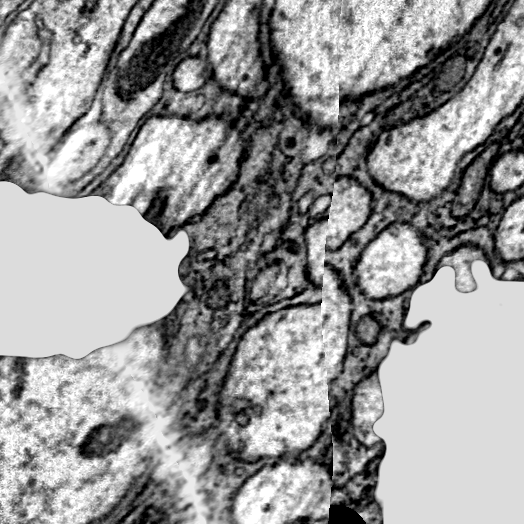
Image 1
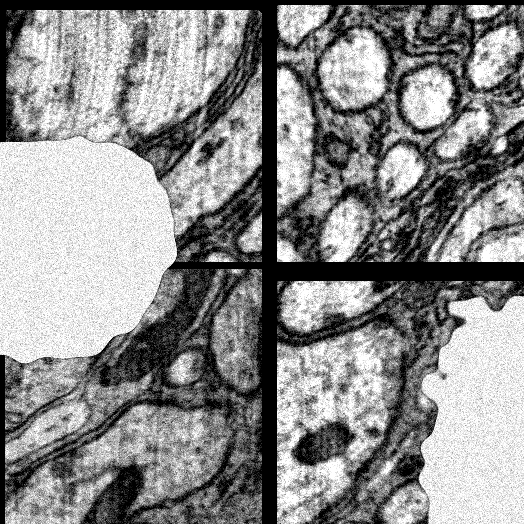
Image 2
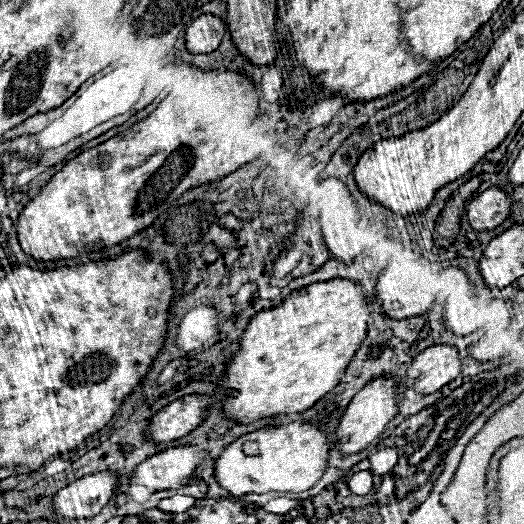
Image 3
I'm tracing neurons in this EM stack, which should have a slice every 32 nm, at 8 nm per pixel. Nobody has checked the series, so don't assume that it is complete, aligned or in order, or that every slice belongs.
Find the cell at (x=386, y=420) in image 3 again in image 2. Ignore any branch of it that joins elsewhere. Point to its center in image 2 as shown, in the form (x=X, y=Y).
(x=351, y=223)

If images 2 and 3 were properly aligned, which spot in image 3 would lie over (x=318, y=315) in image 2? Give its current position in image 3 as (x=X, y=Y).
(x=61, y=244)

